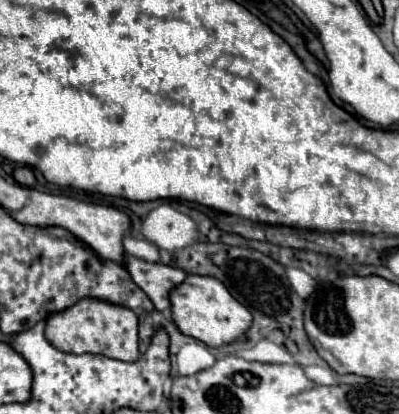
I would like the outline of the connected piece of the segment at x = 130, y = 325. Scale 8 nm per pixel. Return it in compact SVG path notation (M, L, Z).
M82 299L62 313L54 313L46 323L46 339L62 351L100 353L120 361L138 359L138 317L132 309L110 305L98 299Z

